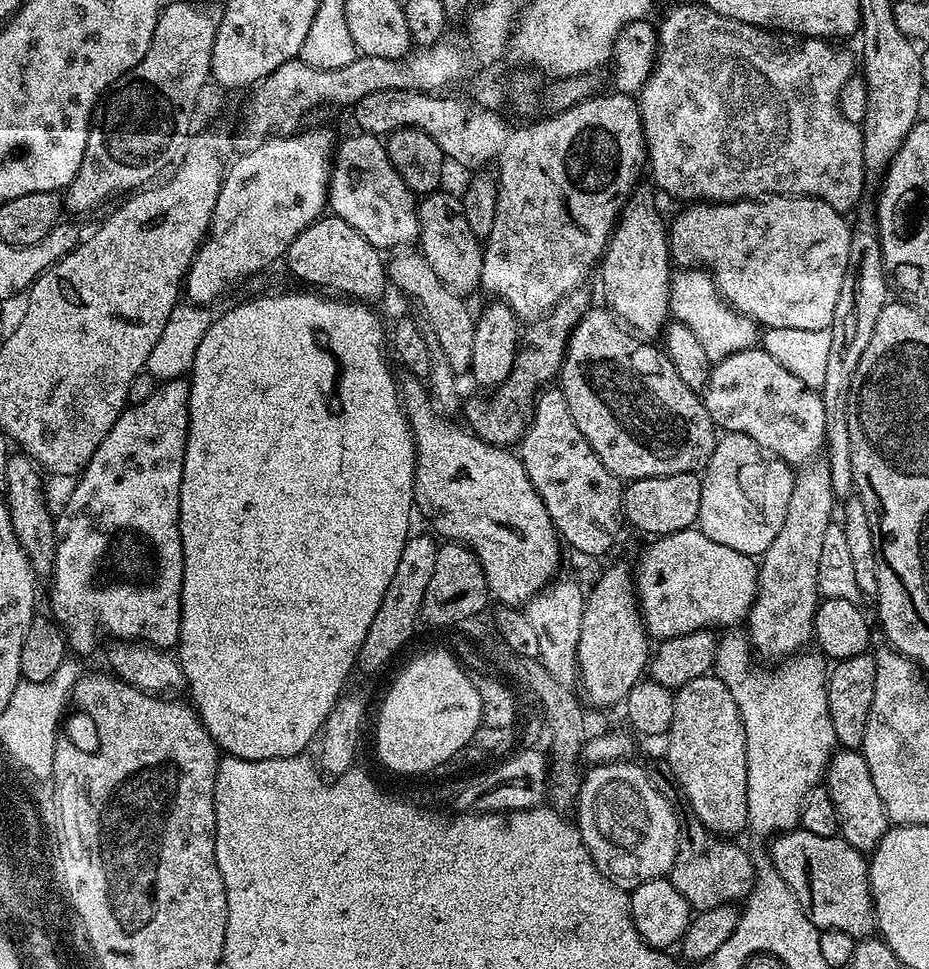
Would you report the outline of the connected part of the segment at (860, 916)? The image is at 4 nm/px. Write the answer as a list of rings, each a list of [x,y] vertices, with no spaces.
[[[799,826],[790,832],[777,835],[771,844],[770,859],[772,867],[778,870],[780,884],[786,886],[787,891],[800,903],[815,928],[842,930],[857,938],[871,937],[877,931],[876,911],[872,905],[872,887],[868,881],[868,860],[865,853],[850,846],[850,842],[846,842],[839,834],[810,834]]]

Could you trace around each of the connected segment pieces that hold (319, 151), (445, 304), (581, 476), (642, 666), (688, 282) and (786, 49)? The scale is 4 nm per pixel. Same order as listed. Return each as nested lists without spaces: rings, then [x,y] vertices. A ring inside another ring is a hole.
[[[304,130],[299,134],[277,136],[237,157],[225,171],[218,202],[214,206],[210,235],[192,259],[184,282],[187,299],[201,306],[212,306],[227,288],[270,267],[279,256],[281,259],[290,242],[294,242],[302,230],[312,227],[314,221],[321,219],[328,208],[328,181],[334,159],[334,140],[332,144],[330,133]]]
[[[400,250],[395,253],[393,260],[389,259],[386,264],[386,280],[400,292],[408,296],[416,296],[420,308],[424,311],[423,319],[434,328],[438,334],[438,343],[442,346],[442,354],[446,362],[457,374],[464,374],[472,367],[474,358],[474,330],[476,322],[474,312],[464,305],[465,297],[459,292],[453,292],[434,274],[434,266],[426,262],[424,253],[419,250]]]
[[[545,387],[537,395],[528,429],[518,445],[518,455],[567,547],[569,544],[584,556],[600,556],[615,546],[624,507],[622,481],[602,466],[590,442],[578,430],[560,387]]]
[[[624,564],[608,568],[596,580],[592,592],[587,593],[582,610],[582,634],[579,638],[576,667],[579,687],[584,687],[582,696],[589,705],[596,708],[608,708],[611,704],[619,705],[630,694],[630,690],[645,675],[650,659],[650,637],[644,626],[638,603],[638,593],[634,587],[634,576]]]
[[[699,267],[685,268],[673,275],[670,316],[675,323],[690,326],[694,338],[698,338],[698,342],[704,347],[706,354],[713,362],[726,358],[735,352],[757,347],[758,325],[756,321],[736,311],[720,295],[711,275]]]
[[[692,2],[692,4],[680,4],[673,12],[668,12],[664,16],[664,21],[658,24],[659,45],[656,49],[655,68],[649,74],[648,81],[645,86],[638,93],[638,103],[640,105],[640,115],[644,119],[644,136],[648,146],[648,160],[650,161],[650,172],[652,168],[651,183],[655,185],[661,193],[665,192],[668,196],[677,196],[683,202],[727,202],[730,200],[742,200],[745,198],[764,198],[767,196],[809,196],[815,200],[826,202],[830,206],[834,206],[834,210],[838,210],[841,214],[848,214],[853,211],[860,204],[864,195],[864,178],[866,178],[866,171],[863,164],[863,140],[864,133],[861,125],[850,122],[844,116],[844,112],[840,109],[840,95],[844,89],[844,85],[848,83],[849,78],[857,71],[858,64],[852,56],[844,48],[835,48],[835,43],[829,42],[824,38],[801,38],[795,34],[781,34],[776,30],[769,30],[766,28],[757,28],[755,24],[747,24],[741,20],[735,20],[729,16],[718,14],[709,8],[700,7],[699,3]]]

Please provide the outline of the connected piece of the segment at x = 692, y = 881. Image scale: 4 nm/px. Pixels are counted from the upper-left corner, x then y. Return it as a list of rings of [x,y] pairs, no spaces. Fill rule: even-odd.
[[[667,759],[652,760],[643,765],[644,773],[650,782],[675,806],[678,817],[678,842],[676,843],[676,857],[672,863],[670,879],[678,894],[686,898],[686,902],[693,910],[705,912],[723,904],[735,905],[751,893],[756,884],[756,865],[753,857],[747,856],[742,849],[731,839],[718,836],[711,832],[692,812],[692,807],[687,804],[686,794],[680,788],[680,783],[674,778],[674,770],[670,770]]]

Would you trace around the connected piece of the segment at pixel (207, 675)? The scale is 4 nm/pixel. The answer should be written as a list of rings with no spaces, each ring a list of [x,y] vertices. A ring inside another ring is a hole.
[[[304,290],[304,291],[308,291],[308,292],[280,292],[280,293],[278,293],[278,294],[277,294],[277,296],[256,296],[256,297],[254,297],[254,298],[253,298],[253,300],[248,300],[248,301],[246,301],[246,302],[245,302],[245,304],[236,304],[236,305],[234,305],[234,306],[233,306],[233,308],[232,308],[232,309],[230,309],[230,310],[229,310],[229,312],[224,312],[224,313],[222,313],[222,314],[221,314],[221,316],[219,316],[219,315],[217,315],[217,316],[216,316],[216,317],[215,317],[215,319],[213,319],[213,322],[212,322],[212,325],[211,325],[211,326],[210,326],[210,330],[206,330],[206,338],[202,338],[202,346],[198,346],[198,354],[194,354],[194,362],[193,362],[193,363],[192,363],[192,370],[191,370],[191,373],[190,373],[190,385],[189,385],[189,388],[190,388],[190,390],[191,390],[191,402],[190,402],[190,403],[189,403],[189,404],[188,404],[188,445],[187,445],[187,446],[186,446],[186,454],[185,454],[185,455],[184,455],[184,469],[183,469],[183,470],[182,470],[182,486],[181,486],[181,487],[180,487],[180,537],[181,537],[181,538],[182,538],[182,554],[183,554],[183,555],[184,555],[184,569],[183,569],[183,570],[182,570],[182,610],[181,610],[181,611],[180,611],[180,638],[179,638],[179,641],[178,641],[178,649],[179,649],[179,648],[180,648],[180,654],[179,654],[179,653],[178,653],[178,661],[179,661],[179,663],[180,663],[180,668],[181,668],[181,670],[182,670],[182,671],[183,671],[183,672],[184,672],[184,682],[185,682],[185,685],[186,685],[186,688],[187,688],[187,691],[189,691],[189,690],[190,690],[190,691],[192,691],[192,697],[190,697],[190,700],[191,700],[191,703],[192,703],[192,704],[193,704],[193,705],[194,705],[194,707],[195,707],[195,709],[196,709],[196,715],[197,715],[197,716],[199,716],[199,717],[200,717],[200,721],[202,721],[202,723],[204,723],[204,729],[206,729],[206,731],[207,731],[207,732],[208,732],[208,733],[210,733],[210,734],[211,734],[211,736],[212,736],[212,741],[214,741],[214,743],[216,743],[216,747],[217,747],[217,749],[220,749],[220,750],[223,750],[223,751],[224,751],[224,752],[225,752],[225,753],[227,753],[227,755],[230,755],[230,756],[237,756],[237,757],[238,757],[238,758],[242,758],[242,759],[243,759],[243,760],[273,760],[273,759],[274,759],[274,758],[290,758],[290,757],[291,757],[291,756],[298,756],[298,755],[301,755],[301,753],[303,753],[303,752],[304,752],[304,751],[305,751],[305,749],[304,749],[304,747],[306,747],[306,746],[307,746],[307,744],[308,744],[308,743],[310,743],[310,742],[311,742],[311,740],[312,740],[312,743],[313,743],[313,741],[315,741],[315,740],[316,740],[316,739],[317,739],[317,737],[319,737],[319,735],[320,735],[320,730],[321,730],[321,728],[323,728],[323,726],[324,726],[324,723],[325,723],[325,722],[326,722],[326,718],[327,718],[327,717],[328,717],[328,715],[329,715],[329,714],[330,714],[330,710],[331,710],[331,709],[332,709],[332,708],[333,708],[333,706],[335,706],[335,704],[336,704],[336,702],[337,702],[337,700],[339,700],[339,699],[340,699],[340,697],[341,697],[341,695],[342,695],[342,693],[343,693],[343,692],[344,692],[344,691],[345,691],[345,688],[344,688],[344,683],[346,683],[346,682],[347,682],[347,680],[348,680],[348,675],[350,675],[350,674],[351,674],[351,672],[352,672],[352,668],[353,668],[353,670],[354,670],[354,669],[355,669],[355,668],[356,668],[356,667],[357,667],[357,660],[358,660],[358,658],[359,658],[359,654],[360,654],[360,651],[361,651],[361,650],[362,650],[362,644],[363,644],[363,642],[364,642],[364,641],[366,641],[366,638],[367,638],[367,631],[368,631],[368,630],[370,630],[370,626],[371,626],[371,623],[372,623],[372,622],[374,622],[374,618],[375,618],[375,614],[376,614],[376,613],[378,613],[378,608],[379,608],[379,607],[380,607],[380,606],[382,606],[382,604],[383,604],[383,598],[385,598],[385,597],[386,597],[386,594],[387,594],[387,586],[388,586],[388,585],[390,585],[390,580],[391,580],[391,579],[392,579],[392,577],[393,577],[393,576],[394,576],[394,575],[395,575],[395,571],[396,571],[396,570],[398,570],[398,560],[399,560],[399,559],[400,559],[400,557],[401,557],[401,556],[402,556],[402,550],[403,550],[403,547],[404,547],[404,546],[406,546],[406,544],[407,544],[407,542],[408,542],[408,540],[409,540],[409,537],[410,537],[410,530],[408,530],[408,527],[410,527],[410,526],[411,526],[411,524],[412,524],[412,512],[413,512],[413,516],[414,516],[414,501],[413,501],[413,498],[412,498],[412,491],[413,491],[413,490],[414,490],[414,478],[415,478],[415,477],[416,477],[416,443],[415,443],[415,442],[413,442],[413,441],[412,441],[412,430],[411,430],[411,428],[409,428],[409,426],[408,426],[408,417],[407,417],[407,416],[405,416],[405,414],[404,414],[404,405],[403,405],[403,403],[402,403],[402,396],[401,396],[401,393],[400,393],[400,392],[399,392],[399,391],[398,391],[398,380],[397,380],[397,384],[396,384],[396,380],[395,380],[395,378],[394,378],[394,377],[392,377],[392,372],[391,372],[391,370],[390,370],[390,369],[388,369],[388,360],[387,360],[387,358],[386,358],[386,357],[384,357],[384,340],[385,340],[385,344],[386,344],[386,334],[385,334],[385,338],[384,338],[384,324],[383,324],[383,322],[382,322],[382,321],[380,321],[380,320],[379,320],[379,318],[378,318],[378,317],[376,317],[376,316],[375,316],[375,314],[374,314],[374,313],[372,313],[372,312],[371,312],[371,310],[370,310],[370,309],[368,309],[368,308],[371,308],[371,307],[369,307],[369,305],[368,305],[368,304],[367,304],[367,303],[364,303],[364,302],[353,302],[353,301],[352,301],[352,300],[351,300],[351,299],[348,299],[348,298],[329,298],[329,297],[328,297],[328,296],[327,296],[327,295],[324,295],[324,296],[325,296],[325,297],[324,297],[324,296],[315,296],[315,294],[314,294],[314,293],[312,293],[312,292],[315,292],[315,291],[312,291],[312,290]]]

